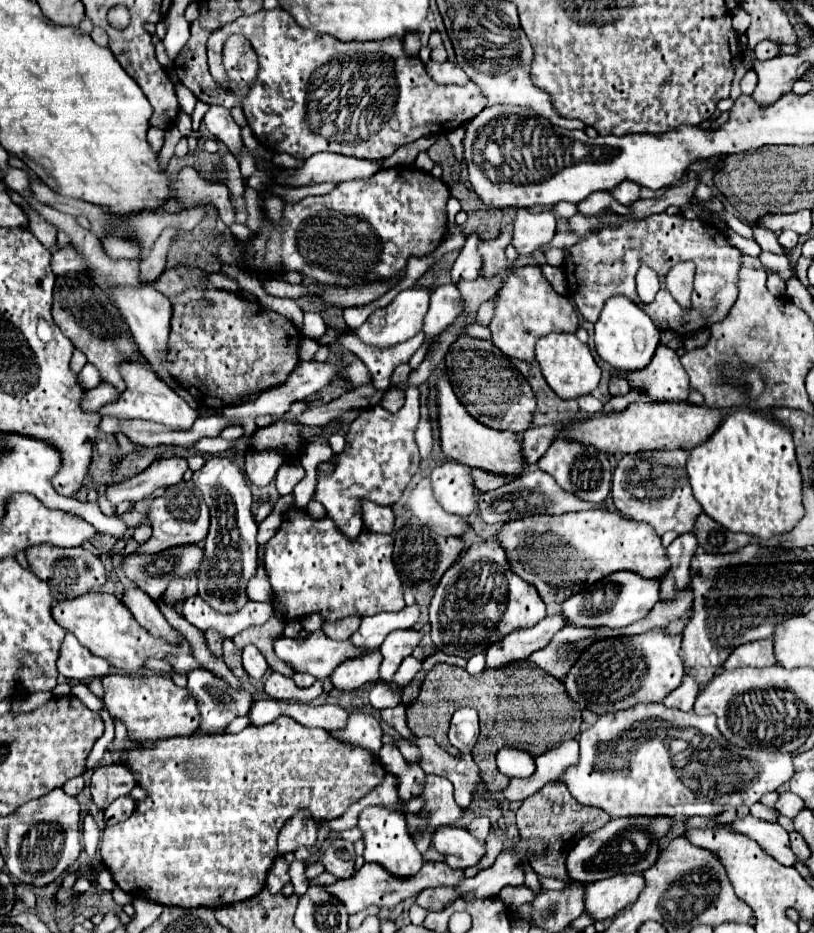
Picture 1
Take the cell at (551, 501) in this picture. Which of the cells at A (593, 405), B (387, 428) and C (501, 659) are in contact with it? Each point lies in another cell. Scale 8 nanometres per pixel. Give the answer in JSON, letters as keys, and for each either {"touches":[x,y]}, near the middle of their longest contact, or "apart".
{"A":"apart","B":"apart","C":"apart"}

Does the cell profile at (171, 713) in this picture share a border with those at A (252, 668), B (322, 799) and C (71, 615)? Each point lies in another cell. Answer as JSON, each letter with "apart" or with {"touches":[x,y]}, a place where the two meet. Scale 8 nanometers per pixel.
{"A":"apart","B":{"touches":[167,738]},"C":{"touches":[131,674]}}

